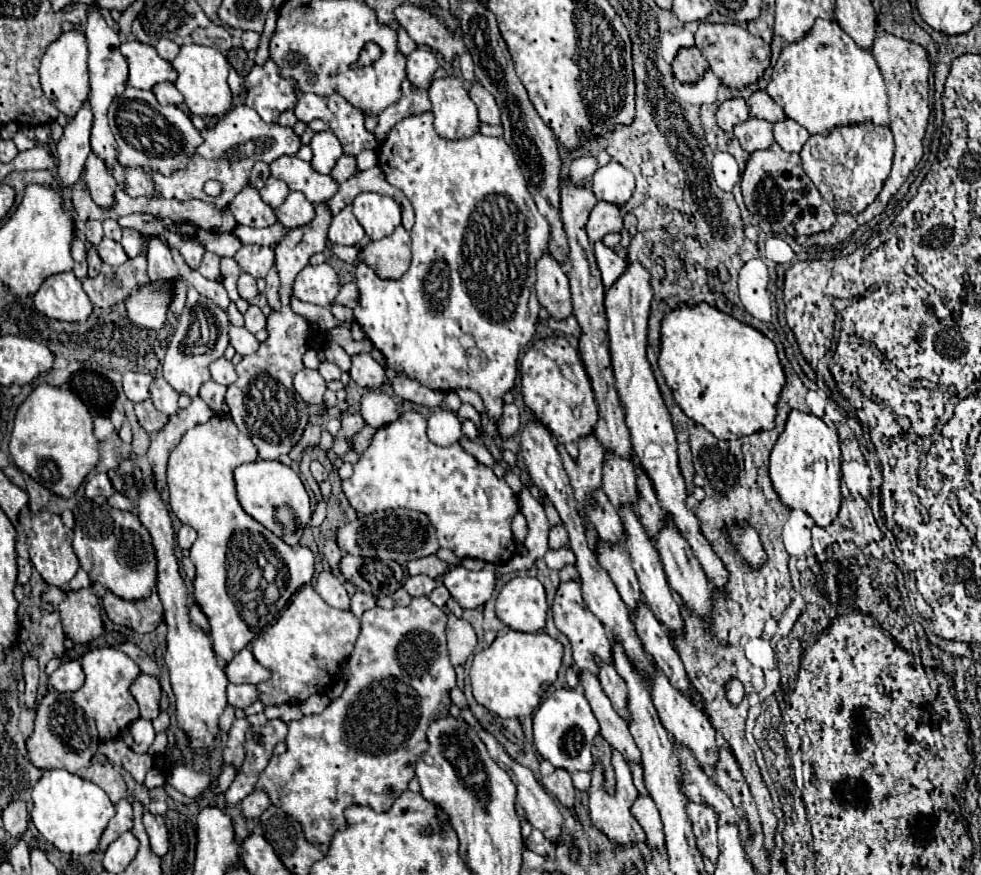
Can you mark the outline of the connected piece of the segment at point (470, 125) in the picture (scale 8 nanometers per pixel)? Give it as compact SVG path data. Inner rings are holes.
M449 75L443 79L433 79L429 87L429 99L433 103L435 131L441 137L457 139L477 131L477 107L469 99L469 93L459 77Z

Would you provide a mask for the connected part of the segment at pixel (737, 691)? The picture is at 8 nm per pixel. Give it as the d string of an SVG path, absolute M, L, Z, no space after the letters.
M731 679L731 683L727 685L727 699L737 705L743 699L743 685L737 679Z

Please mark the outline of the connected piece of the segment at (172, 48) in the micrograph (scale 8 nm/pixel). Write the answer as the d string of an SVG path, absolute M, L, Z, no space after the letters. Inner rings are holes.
M159 39L159 41L155 43L155 49L157 49L157 51L159 51L159 55L161 55L163 59L167 59L167 61L171 61L171 59L179 53L177 45L175 45L175 43L171 43L169 39Z

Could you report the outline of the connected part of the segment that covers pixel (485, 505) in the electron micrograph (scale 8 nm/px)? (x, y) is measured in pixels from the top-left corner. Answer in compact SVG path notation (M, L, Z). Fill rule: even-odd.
M409 409L409 411L401 413L397 421L393 421L393 423L389 423L389 425L385 425L385 427L379 427L379 429L375 431L375 435L373 435L369 447L359 455L359 461L353 465L353 475L351 475L347 481L343 481L343 493L345 493L347 501L351 503L351 507L353 507L359 515L371 515L371 513L375 513L375 511L387 511L387 509L397 509L397 507L407 507L407 509L421 511L421 513L425 513L425 515L431 519L431 523L433 523L433 527L435 527L435 531L437 531L437 537L439 537L439 545L441 545L443 549L451 549L451 551L453 551L457 557L461 557L461 559L473 557L473 559L481 559L481 561L485 561L485 563L495 563L495 565L507 563L507 561L515 555L515 541L513 541L513 535L511 535L511 519L519 513L519 499L517 499L517 495L511 491L511 487L509 487L503 479L497 479L495 473L493 473L489 467L481 465L481 463L479 463L471 453L467 453L459 443L449 445L449 447L439 447L439 445L435 445L435 443L431 443L431 441L427 439L425 429L427 429L427 417L425 417L423 413L419 413L419 411L415 411L415 409Z

